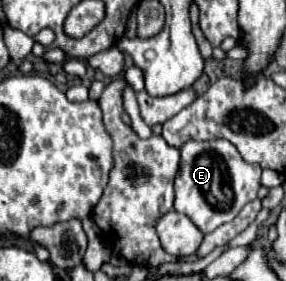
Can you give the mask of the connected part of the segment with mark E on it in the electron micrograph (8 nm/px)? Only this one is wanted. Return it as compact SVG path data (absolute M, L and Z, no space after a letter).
M189 140L181 146L181 164L175 176L175 210L185 214L203 234L233 220L241 208L257 198L261 188L261 166L241 158L229 140Z

